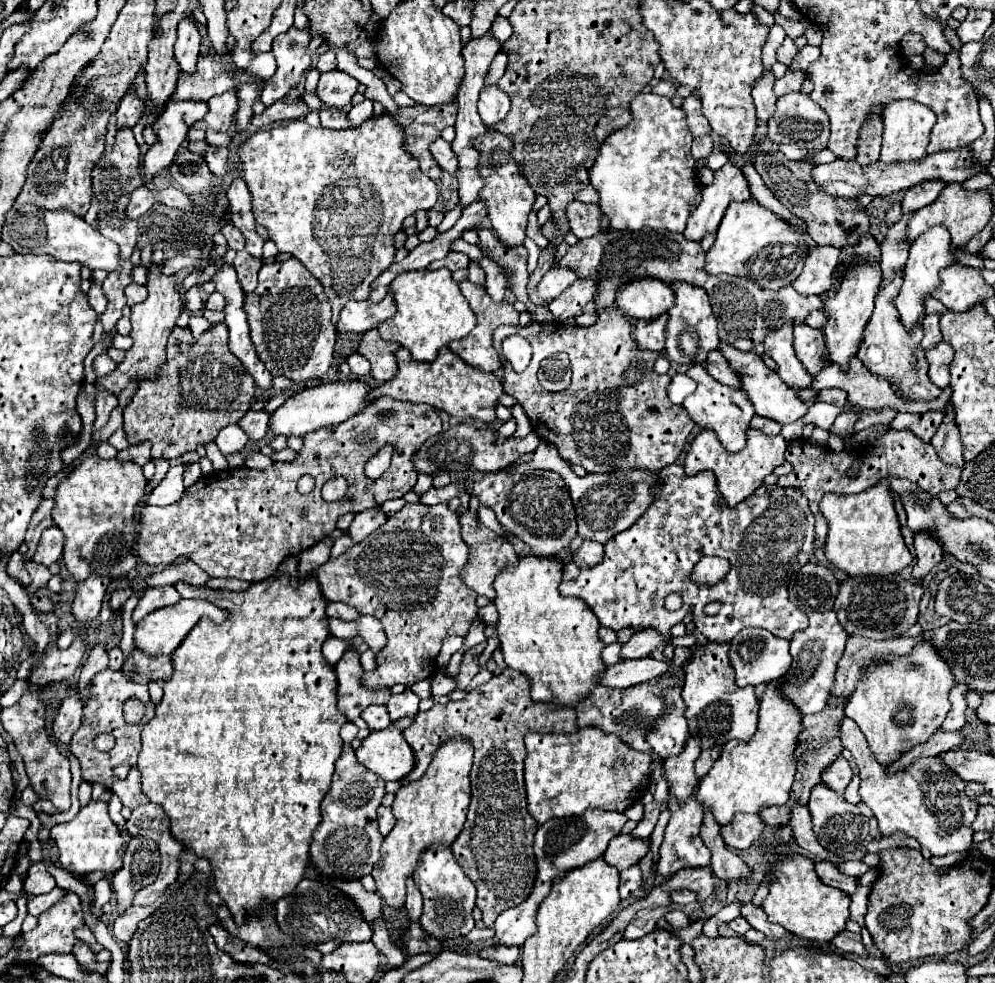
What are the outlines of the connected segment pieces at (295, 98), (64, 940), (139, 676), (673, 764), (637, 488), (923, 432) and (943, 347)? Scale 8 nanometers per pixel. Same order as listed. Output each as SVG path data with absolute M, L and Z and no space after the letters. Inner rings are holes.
M293 89L287 97L273 103L271 107L267 107L261 117L255 117L253 125L257 129L263 129L263 127L269 127L269 125L281 123L281 121L305 119L305 115L307 115L307 105L305 105L299 89Z
M71 891L65 899L61 899L57 905L53 905L51 909L47 909L45 913L39 915L39 923L33 931L23 933L23 943L19 947L19 955L17 955L17 963L19 965L29 965L33 961L37 961L39 957L47 955L47 953L73 953L73 947L81 941L75 935L75 929L83 927L83 913L81 913L81 901L79 897Z
M133 649L133 653L125 659L121 673L135 683L149 685L151 681L165 683L173 673L171 657L147 657L141 649Z
M691 737L681 755L667 757L663 761L669 793L677 797L677 803L685 803L693 795L695 785L699 783L699 779L693 773L693 763L699 757L699 753L701 753L699 743Z
M543 441L539 449L535 451L535 457L528 463L516 464L503 469L507 473L526 473L528 470L553 469L557 471L563 481L569 487L569 493L573 497L573 505L577 511L577 525L579 525L579 537L591 539L601 545L605 545L611 537L617 533L629 529L643 511L651 505L651 479L655 477L651 471L613 471L613 473L601 473L601 475L589 475L589 477L577 477L569 465L559 457L557 449Z
M927 411L927 413L897 413L897 417L891 421L893 429L907 429L911 433L915 433L921 441L931 441L931 437L935 435L937 427L943 421L943 413L941 411Z
M939 343L937 347L927 351L927 363L929 363L929 377L931 383L935 383L939 389L945 389L949 385L949 363L953 359L953 349L947 343Z

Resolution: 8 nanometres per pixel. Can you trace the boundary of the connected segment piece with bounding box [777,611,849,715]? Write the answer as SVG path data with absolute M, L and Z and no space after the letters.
M835 611L811 613L809 627L793 635L793 639L791 639L793 663L791 663L791 669L787 671L787 675L779 679L777 689L787 701L791 701L799 709L801 715L819 713L827 705L829 691L835 681L835 667L843 655L847 637L849 635L839 625Z

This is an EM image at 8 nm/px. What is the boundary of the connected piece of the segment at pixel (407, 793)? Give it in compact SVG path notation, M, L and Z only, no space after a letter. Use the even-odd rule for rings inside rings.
M463 739L447 741L437 749L427 773L421 779L407 783L397 791L395 801L391 805L393 815L397 817L397 825L385 837L381 845L381 859L371 873L377 883L379 897L389 907L395 909L405 907L407 899L405 885L407 879L413 875L415 865L419 863L423 851L435 845L451 847L457 835L461 833L467 807L471 801L471 785L469 785L471 763L473 763L473 747L467 741Z

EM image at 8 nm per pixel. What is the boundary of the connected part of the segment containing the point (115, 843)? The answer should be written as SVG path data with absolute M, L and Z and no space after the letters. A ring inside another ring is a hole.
M89 801L89 805L83 807L73 821L55 825L49 833L49 837L53 839L55 849L59 853L61 869L65 869L73 875L87 875L93 871L103 871L103 873L111 875L123 867L123 863L121 863L123 837L121 837L117 825L111 821L109 813L107 813L107 803L103 803L103 801Z

